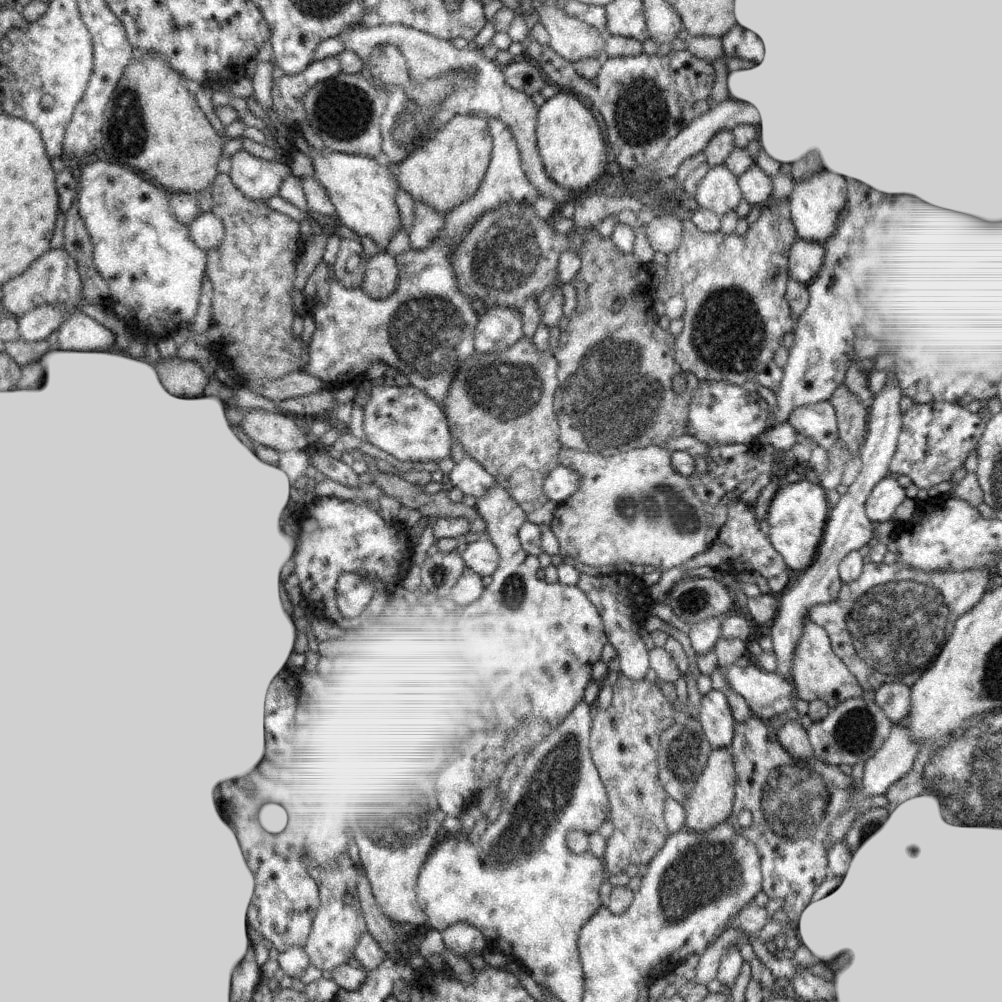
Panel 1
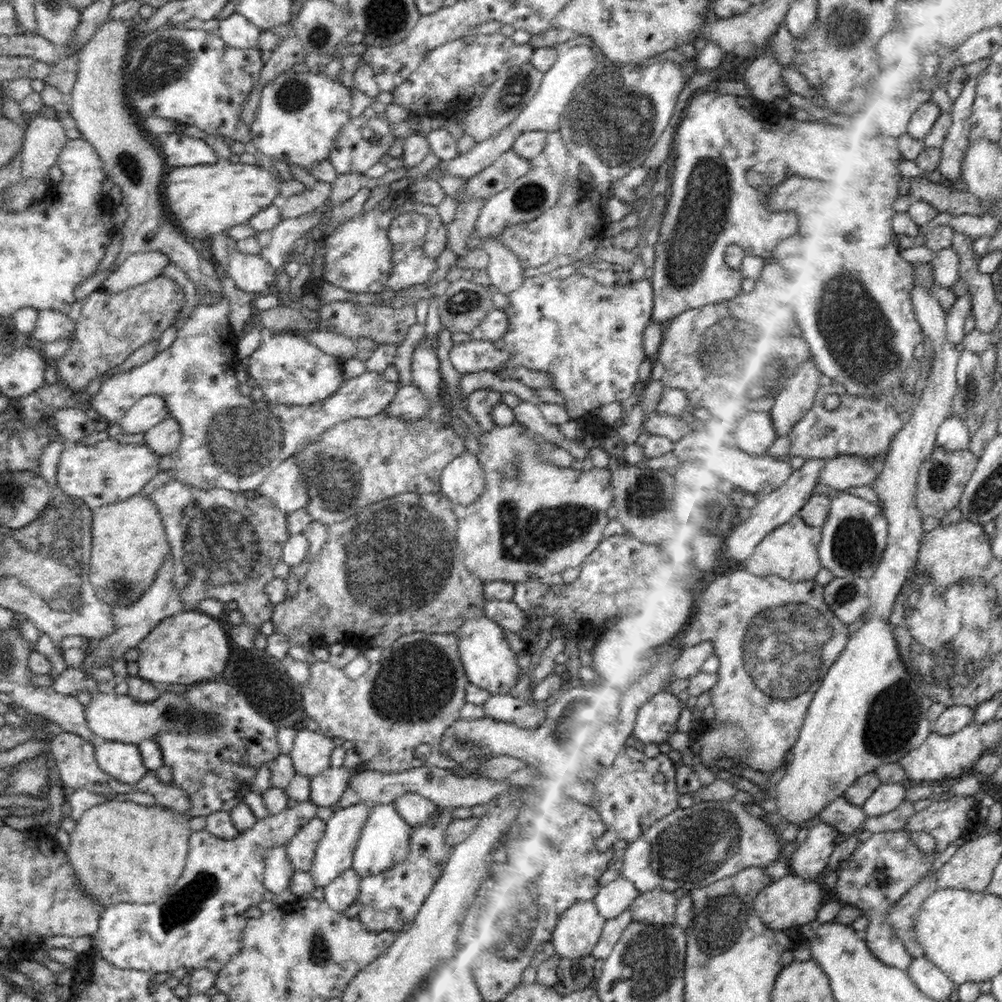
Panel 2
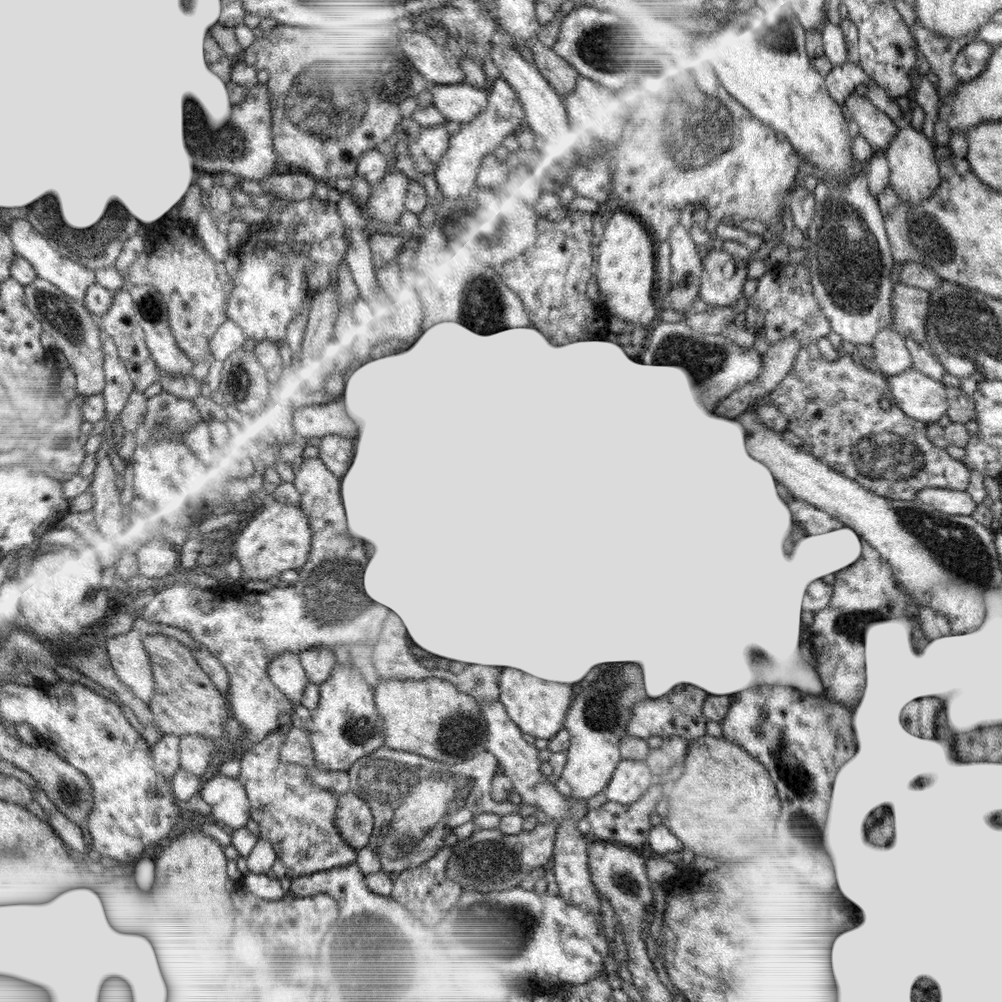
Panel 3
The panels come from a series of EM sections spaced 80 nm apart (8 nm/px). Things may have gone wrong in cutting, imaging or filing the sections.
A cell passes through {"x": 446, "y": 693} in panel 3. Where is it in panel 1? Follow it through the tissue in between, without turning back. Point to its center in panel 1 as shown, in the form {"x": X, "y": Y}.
{"x": 451, "y": 166}

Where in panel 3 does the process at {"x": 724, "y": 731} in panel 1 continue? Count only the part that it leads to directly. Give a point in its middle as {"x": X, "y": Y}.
{"x": 458, "y": 102}

